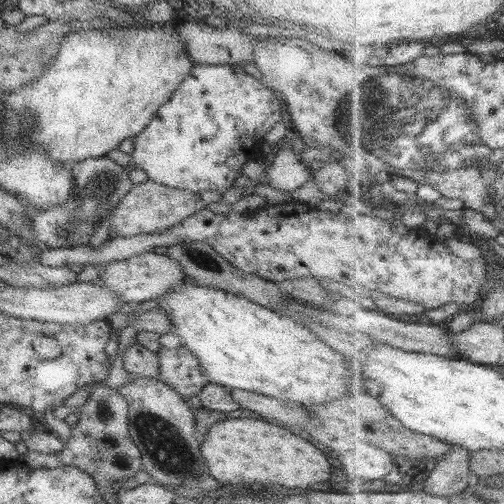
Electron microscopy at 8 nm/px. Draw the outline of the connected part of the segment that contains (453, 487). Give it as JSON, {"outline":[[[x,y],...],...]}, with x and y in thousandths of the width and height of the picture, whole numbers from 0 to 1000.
{"outline":[[[905,883],[897,897],[873,905],[841,974],[871,986],[905,984],[929,970],[938,940],[935,895]]]}

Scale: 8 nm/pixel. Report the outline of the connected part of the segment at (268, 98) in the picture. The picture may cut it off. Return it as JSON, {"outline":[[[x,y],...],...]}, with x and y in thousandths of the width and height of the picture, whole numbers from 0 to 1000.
{"outline":[[[387,127],[377,141],[377,147],[367,155],[367,161],[347,179],[347,185],[337,192],[335,202],[317,210],[310,220],[310,230],[266,272],[268,296],[262,304],[264,319],[272,333],[280,333],[294,345],[296,357],[302,361],[315,361],[327,365],[337,373],[355,373],[357,377],[375,377],[385,385],[405,381],[405,377],[421,377],[421,381],[435,381],[442,387],[452,373],[462,369],[466,357],[480,347],[480,329],[494,317],[518,315],[522,304],[514,298],[516,286],[526,276],[526,266],[556,238],[562,238],[565,224],[556,206],[556,194],[538,177],[532,177],[526,165],[512,155],[488,147],[476,129],[417,129],[417,127]]]}

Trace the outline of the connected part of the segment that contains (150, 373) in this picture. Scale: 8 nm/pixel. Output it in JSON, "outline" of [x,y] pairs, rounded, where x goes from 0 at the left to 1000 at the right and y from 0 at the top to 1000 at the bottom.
{"outline":[[[276,677],[254,688],[244,720],[260,750],[319,750],[313,702]]]}

